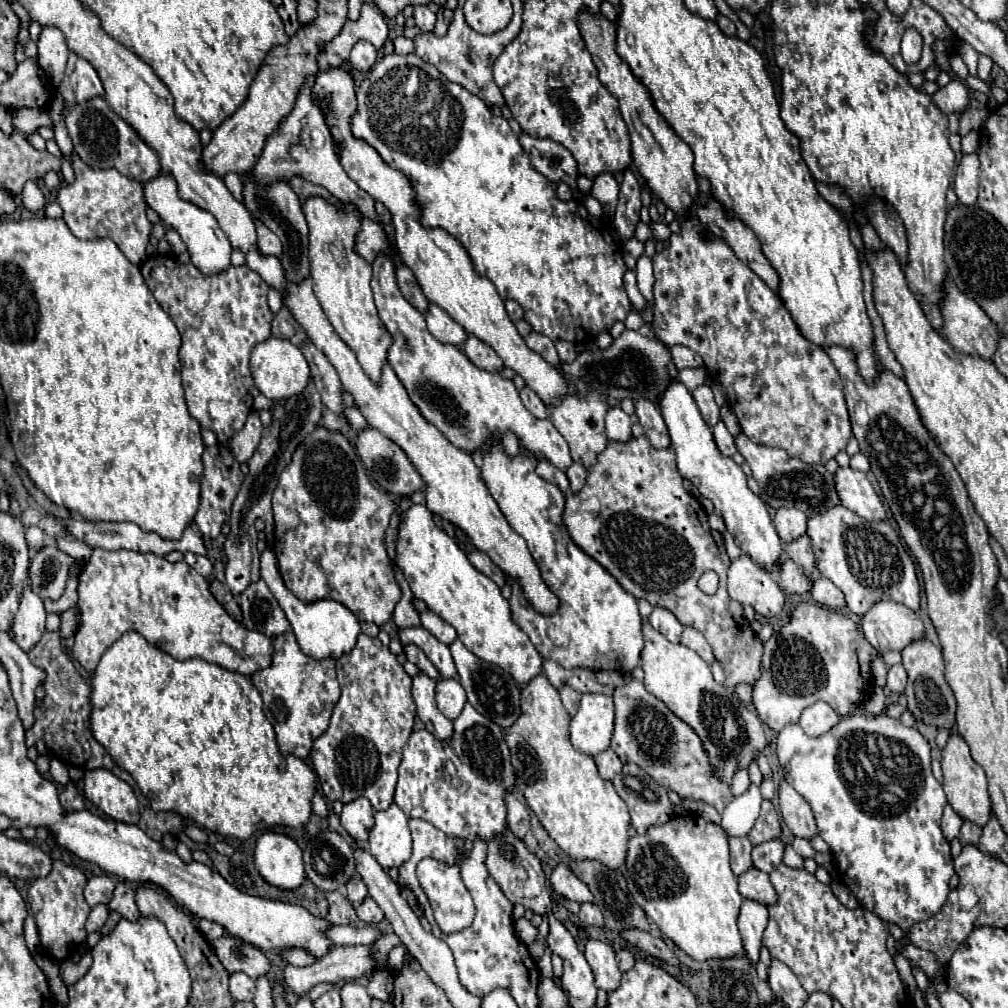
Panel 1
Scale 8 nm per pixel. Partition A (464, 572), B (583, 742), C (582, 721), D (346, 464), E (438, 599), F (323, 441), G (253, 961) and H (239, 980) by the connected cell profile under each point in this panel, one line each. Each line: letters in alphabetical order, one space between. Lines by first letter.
A E
B C
D F
G
H

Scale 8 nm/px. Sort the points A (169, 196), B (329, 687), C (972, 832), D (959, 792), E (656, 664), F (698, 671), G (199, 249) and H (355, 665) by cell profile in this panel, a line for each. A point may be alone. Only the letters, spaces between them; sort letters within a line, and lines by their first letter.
A G
B
C
D
E F
H

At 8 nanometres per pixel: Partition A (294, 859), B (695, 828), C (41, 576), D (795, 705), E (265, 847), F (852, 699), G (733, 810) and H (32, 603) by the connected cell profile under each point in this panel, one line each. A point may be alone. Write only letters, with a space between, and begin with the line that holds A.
A E
B
C
D F
G
H

